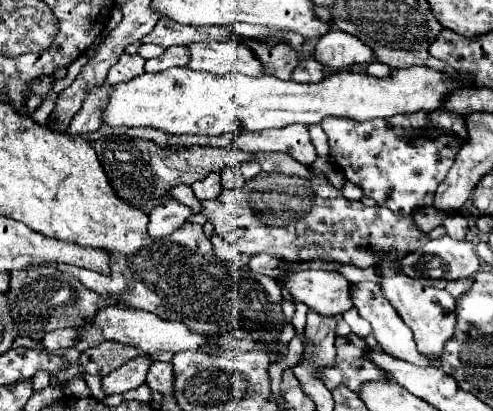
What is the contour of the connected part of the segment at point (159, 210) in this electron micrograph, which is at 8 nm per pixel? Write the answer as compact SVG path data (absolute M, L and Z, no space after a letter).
M170 200L166 204L160 204L150 214L148 234L152 234L152 238L168 236L176 228L180 228L190 216L192 216L192 210L178 200Z

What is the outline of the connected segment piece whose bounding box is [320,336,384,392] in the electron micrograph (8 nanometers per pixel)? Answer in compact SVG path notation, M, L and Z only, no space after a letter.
M350 336L346 342L336 342L336 358L328 370L320 370L320 378L328 390L336 386L348 386L358 392L360 386L368 380L384 380L384 374L364 358L366 344L358 336Z

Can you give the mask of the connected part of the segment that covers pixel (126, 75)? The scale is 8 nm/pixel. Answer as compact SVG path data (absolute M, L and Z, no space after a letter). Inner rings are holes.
M122 54L120 60L108 70L106 82L116 84L116 82L128 82L144 72L144 58L140 54Z

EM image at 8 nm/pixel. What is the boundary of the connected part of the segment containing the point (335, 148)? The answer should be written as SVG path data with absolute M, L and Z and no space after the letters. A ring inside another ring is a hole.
M400 114L386 120L356 122L350 118L326 118L322 128L328 136L328 156L348 180L358 184L378 206L386 206L400 216L412 216L416 208L432 206L438 184L446 178L460 142L452 138L426 140L416 132L428 128L428 116Z

